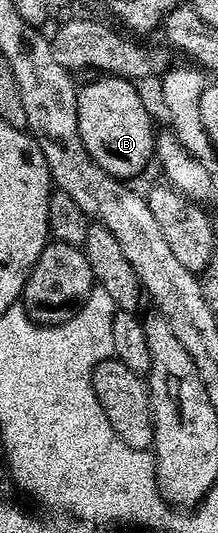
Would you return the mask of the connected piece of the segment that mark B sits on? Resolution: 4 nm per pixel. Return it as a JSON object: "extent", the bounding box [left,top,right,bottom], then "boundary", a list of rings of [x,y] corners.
{"extent":[77,75,157,179],"boundary":[[[99,75],[94,81],[88,81],[77,92],[77,127],[81,135],[81,143],[85,143],[85,151],[109,175],[120,179],[135,177],[147,164],[152,164],[155,151],[157,130],[151,126],[151,113],[143,102],[141,94],[135,90],[136,82],[126,77]]]}

